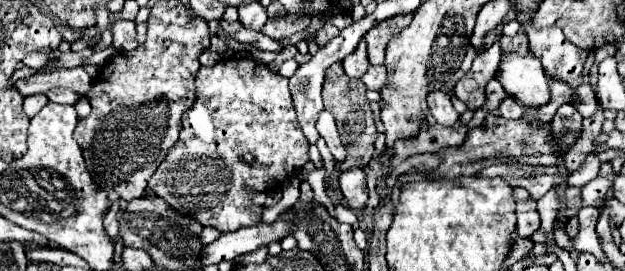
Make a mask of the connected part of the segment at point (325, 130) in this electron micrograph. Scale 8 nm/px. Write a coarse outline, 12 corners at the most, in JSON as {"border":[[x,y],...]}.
{"border":[[331,113],[319,115],[317,131],[337,161],[347,157]]}

